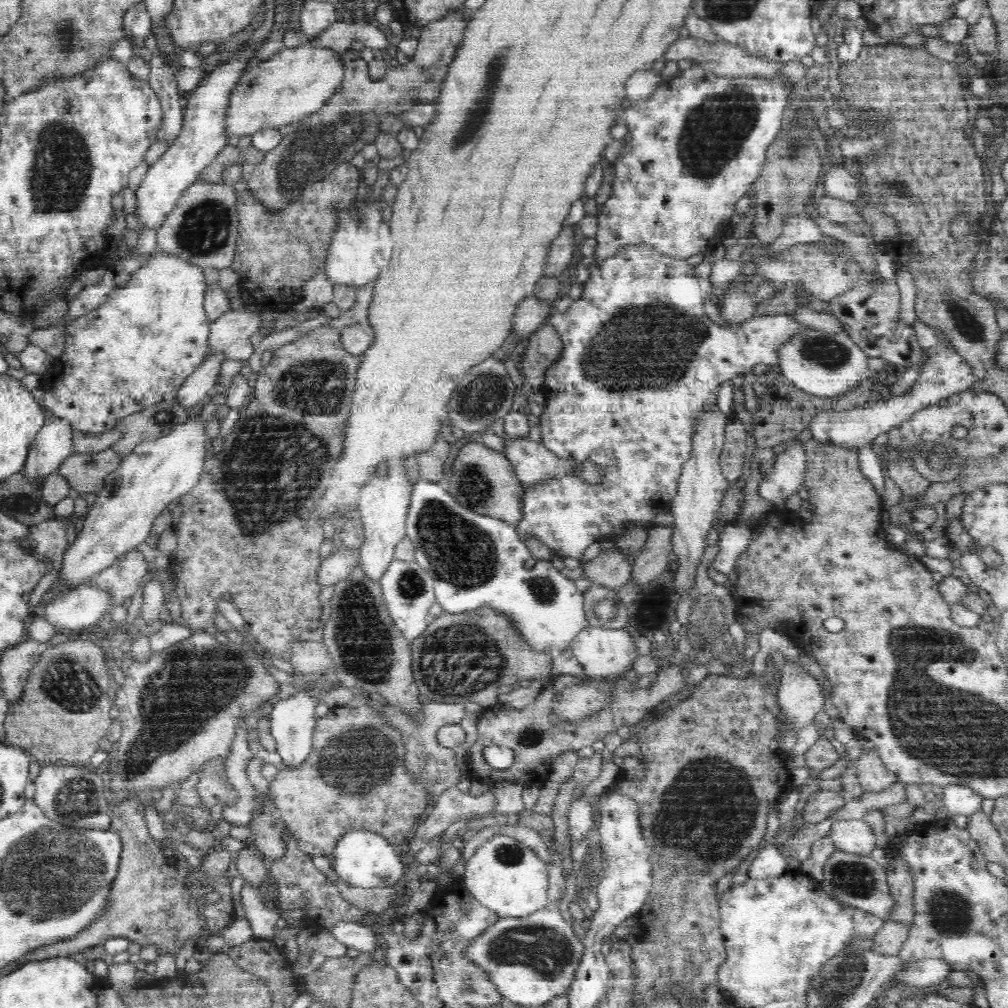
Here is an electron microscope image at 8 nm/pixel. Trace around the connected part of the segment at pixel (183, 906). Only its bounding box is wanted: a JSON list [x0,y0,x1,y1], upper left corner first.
[10,798,210,968]

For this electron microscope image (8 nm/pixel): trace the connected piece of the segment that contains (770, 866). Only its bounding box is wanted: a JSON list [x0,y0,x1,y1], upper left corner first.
[747,843,788,880]

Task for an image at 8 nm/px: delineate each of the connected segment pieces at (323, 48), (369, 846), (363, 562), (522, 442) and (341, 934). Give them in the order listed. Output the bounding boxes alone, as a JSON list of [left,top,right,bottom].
[[224,41,343,142],[330,829,404,887],[357,471,414,581],[506,437,574,488],[330,921,382,953]]

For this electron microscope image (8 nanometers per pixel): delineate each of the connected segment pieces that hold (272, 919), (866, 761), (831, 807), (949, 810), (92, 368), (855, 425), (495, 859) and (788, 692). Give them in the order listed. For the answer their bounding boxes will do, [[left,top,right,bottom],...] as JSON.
[[240,885,279,940],[855,747,898,794],[802,791,846,823],[939,785,984,816],[39,250,211,434],[810,321,978,450],[462,834,550,918],[778,662,824,758]]

